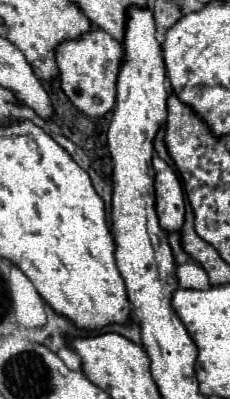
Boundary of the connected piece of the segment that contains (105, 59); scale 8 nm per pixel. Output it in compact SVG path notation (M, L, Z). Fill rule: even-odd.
M92 30L80 40L62 42L56 48L56 62L60 68L60 84L70 102L86 116L104 116L116 104L116 78L124 62L124 48L104 30Z

